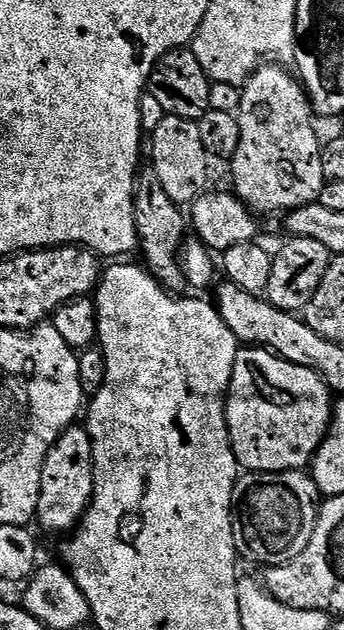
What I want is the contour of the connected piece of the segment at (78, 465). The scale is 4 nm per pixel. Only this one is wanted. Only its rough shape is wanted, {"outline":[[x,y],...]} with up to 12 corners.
{"outline":[[69,428],[42,468],[36,518],[71,531],[96,492],[92,436]]}

